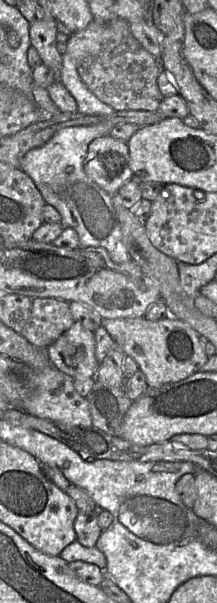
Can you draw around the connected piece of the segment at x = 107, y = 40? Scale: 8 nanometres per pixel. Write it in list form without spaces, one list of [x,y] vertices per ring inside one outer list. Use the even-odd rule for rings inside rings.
[[[119,17],[107,22],[92,21],[85,29],[69,36],[66,53],[72,59],[82,81],[103,103],[115,111],[144,110],[156,112],[164,99],[158,88],[158,75],[163,70],[159,60],[132,35],[130,23]]]

